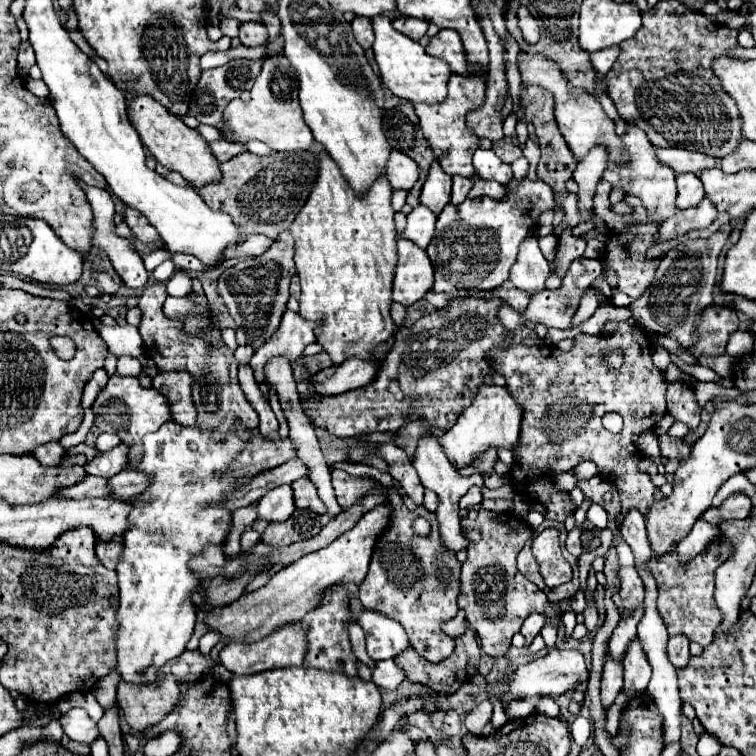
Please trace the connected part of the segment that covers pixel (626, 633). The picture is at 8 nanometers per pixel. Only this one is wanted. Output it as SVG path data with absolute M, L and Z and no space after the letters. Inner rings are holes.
M641 604L635 612L621 616L609 640L609 654L623 658L623 652L627 652L627 644L637 636L637 624L643 618L643 614L645 614L645 604Z

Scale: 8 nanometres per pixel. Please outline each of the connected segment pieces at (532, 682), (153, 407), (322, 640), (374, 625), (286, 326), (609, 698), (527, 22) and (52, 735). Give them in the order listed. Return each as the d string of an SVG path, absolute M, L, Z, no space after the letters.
M551 648L545 656L539 656L527 664L517 666L517 670L513 670L511 674L507 674L505 684L501 680L497 680L497 686L501 690L501 706L507 708L513 700L525 700L525 698L557 698L563 694L573 694L577 688L585 686L589 680L589 670L585 666L583 656L577 650L559 650L559 648Z
M119 374L109 376L107 386L99 392L99 396L93 402L93 412L95 412L95 426L101 432L113 432L117 434L125 444L135 446L135 452L129 452L131 456L139 456L141 448L141 438L147 432L157 432L163 422L171 420L171 412L167 408L167 402L163 396L153 390L153 388L143 388L137 378L123 378Z
M335 586L331 592L325 592L319 608L307 612L303 616L303 628L307 630L309 640L309 652L305 666L313 666L319 670L335 670L335 672L347 672L347 676L357 676L355 662L357 658L351 652L349 634L347 634L347 622L351 620L351 614L347 610L347 590L345 586Z
M363 606L357 616L357 624L367 636L367 654L375 662L395 658L399 652L403 652L403 648L409 646L403 626L373 608Z
M287 310L283 314L279 332L275 332L275 336L267 344L263 344L263 348L259 348L259 352L255 352L255 356L249 362L249 366L255 372L255 380L259 384L263 382L263 364L271 356L285 356L291 362L297 360L303 354L305 346L317 340L315 336L317 328L319 328L319 322L305 320L301 314Z
M609 658L603 666L603 678L601 678L601 696L605 708L615 700L621 688L623 688L623 664L619 660Z
M519 8L517 10L517 16L519 16L519 20L521 20L521 32L523 32L523 36L525 36L525 40L527 42L537 42L539 38L537 38L537 32L541 30L535 22L533 22L533 16L527 12L527 8Z
M59 716L57 718L51 718L51 722L45 726L45 738L47 740L57 740L59 742L59 738L63 736L63 728L61 728L61 720L59 720Z

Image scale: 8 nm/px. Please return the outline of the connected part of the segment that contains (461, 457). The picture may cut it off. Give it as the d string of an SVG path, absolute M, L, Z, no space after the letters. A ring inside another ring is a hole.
M481 384L477 394L473 396L473 402L459 414L455 426L447 430L443 440L443 450L447 452L447 458L453 466L467 466L485 452L491 446L503 446L509 450L515 450L519 446L519 428L523 420L523 408L517 404L517 400L509 394L505 386L495 384Z

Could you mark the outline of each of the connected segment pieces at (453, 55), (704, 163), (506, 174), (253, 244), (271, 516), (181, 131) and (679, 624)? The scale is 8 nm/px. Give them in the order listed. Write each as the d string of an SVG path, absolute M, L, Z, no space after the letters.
M439 30L439 34L431 38L431 42L425 50L429 56L445 60L455 74L463 74L463 76L471 74L471 66L467 62L467 52L455 30Z
M659 148L657 156L659 156L659 160L663 160L663 164L671 166L677 174L679 172L699 172L705 168L713 168L717 164L717 160L713 156L683 150L683 148L667 148L667 150Z
M477 150L473 156L473 166L479 178L495 180L499 184L507 184L513 178L511 166L501 162L493 150Z
M249 236L243 244L238 246L229 246L225 252L225 259L247 258L247 256L261 256L263 252L269 250L269 246L273 244L271 238L267 236Z
M277 486L257 502L257 520L285 522L295 510L291 486Z
M137 94L127 106L127 116L129 116L129 122L133 124L133 128L137 130L143 146L167 170L179 172L193 186L203 186L205 182L209 184L209 182L219 180L219 176L221 176L219 162L215 158L211 158L211 152L207 152L207 142L195 130L187 128L181 122L181 118L177 118L175 114L167 112L167 108L157 104L151 96Z
M717 536L699 556L695 556L695 560L689 560L685 566L679 566L675 554L647 562L647 568L659 586L657 610L667 626L669 636L685 634L689 640L695 640L701 646L711 644L715 628L719 626L719 610L713 602L715 568L723 564L723 560L727 560L727 540Z

